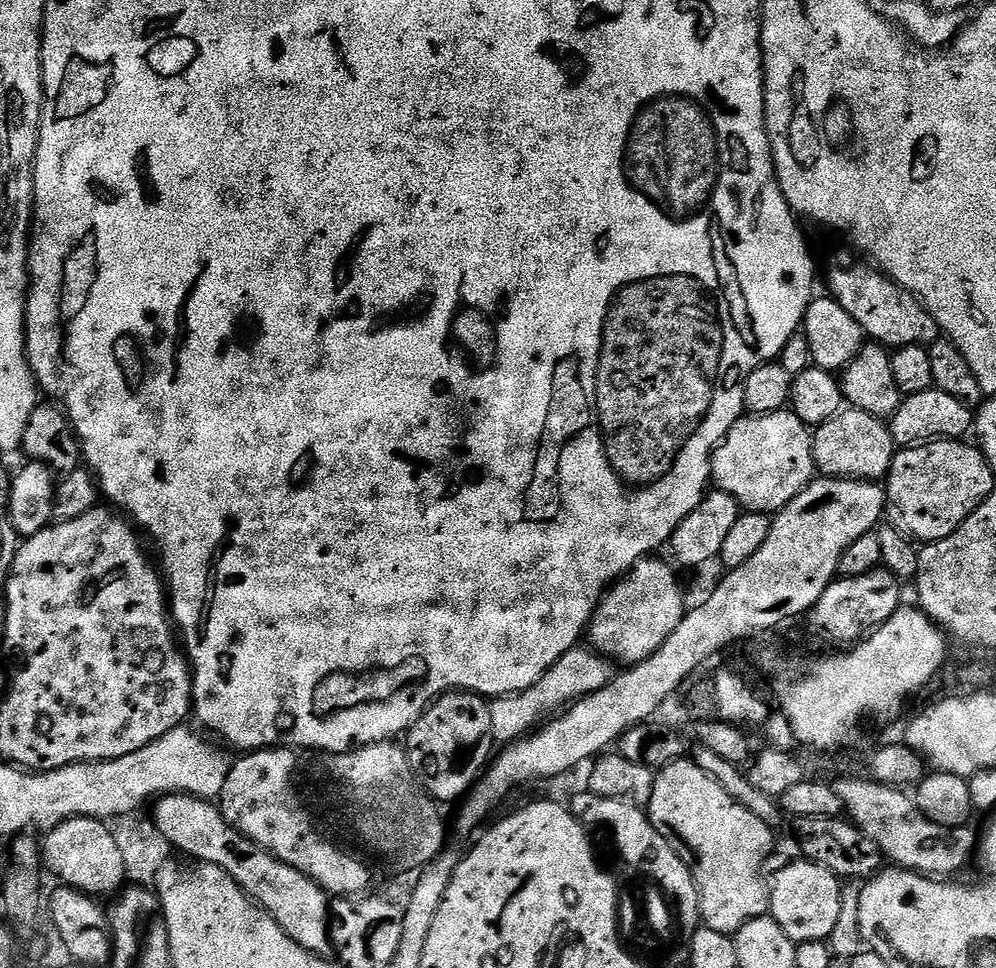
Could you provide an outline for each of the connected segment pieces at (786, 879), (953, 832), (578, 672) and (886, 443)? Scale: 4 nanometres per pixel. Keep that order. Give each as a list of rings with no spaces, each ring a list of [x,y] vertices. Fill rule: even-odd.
[[[797,858],[789,864],[784,864],[781,868],[776,868],[767,873],[766,883],[768,886],[768,907],[770,915],[778,926],[782,926],[782,931],[786,933],[786,938],[790,938],[794,943],[806,944],[808,942],[827,941],[830,934],[834,934],[834,925],[838,922],[838,913],[842,910],[841,877],[836,876],[826,866],[818,866],[812,860]]]
[[[863,775],[860,776],[840,776],[837,780],[833,779],[831,781],[832,789],[834,794],[838,794],[838,798],[842,798],[844,803],[844,810],[847,819],[851,820],[853,824],[856,825],[858,830],[862,830],[862,834],[866,834],[866,838],[870,838],[870,842],[874,842],[874,846],[878,846],[878,850],[882,855],[885,856],[895,867],[902,868],[906,872],[918,872],[922,876],[930,876],[933,878],[956,878],[960,871],[967,866],[968,863],[973,863],[974,853],[978,848],[978,836],[971,832],[971,827],[965,826],[962,828],[943,828],[938,826],[938,822],[930,822],[930,818],[926,818],[926,814],[922,814],[922,810],[916,804],[915,799],[907,791],[901,790],[899,788],[892,788],[888,784],[879,784],[876,780],[871,778],[865,778]]]
[[[588,646],[571,648],[530,690],[524,690],[514,696],[498,696],[489,703],[490,730],[497,745],[507,746],[516,740],[522,740],[533,730],[539,729],[553,714],[567,709],[573,702],[584,696],[602,690],[614,675],[613,665],[599,652]]]
[[[849,407],[815,429],[812,437],[812,453],[816,471],[824,478],[847,478],[849,480],[885,479],[894,462],[898,446],[892,437],[892,429],[883,420]]]

